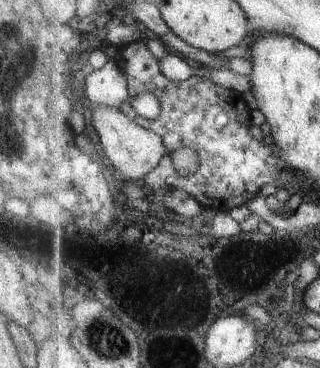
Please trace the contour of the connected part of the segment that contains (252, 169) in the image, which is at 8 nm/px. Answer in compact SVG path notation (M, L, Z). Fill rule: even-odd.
M141 40L133 41L123 46L115 58L118 59L118 65L126 72L131 98L138 97L142 93L151 93L161 101L161 106L163 107L163 111L156 119L146 119L139 116L131 102L131 98L129 101L124 102L123 107L119 108L137 124L143 125L146 129L162 136L167 148L167 154L163 157L159 166L144 178L143 185L148 186L155 193L161 193L168 188L181 189L194 196L197 202L200 202L209 210L213 208L228 210L247 204L249 200L253 200L257 194L260 194L259 190L265 184L277 182L275 174L277 174L277 168L281 166L282 160L277 156L273 156L272 148L269 148L269 144L265 146L263 140L260 141L251 136L249 128L251 128L252 110L247 106L243 94L236 90L219 86L207 78L196 77L195 75L184 81L174 81L167 78L167 75L162 71L160 60L153 55L153 50L151 50L148 42ZM185 147L194 148L202 162L199 170L188 177L181 176L177 172L175 165L172 163L171 155L176 150Z

